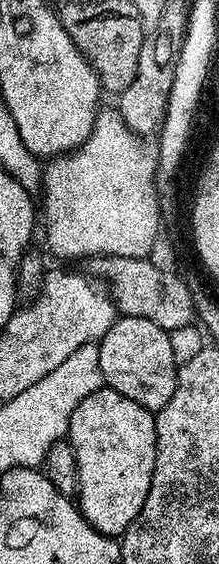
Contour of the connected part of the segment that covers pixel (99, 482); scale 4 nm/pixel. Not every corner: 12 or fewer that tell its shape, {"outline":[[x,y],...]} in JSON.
{"outline":[[104,386],[73,410],[79,511],[122,537],[155,469],[155,416]]}

